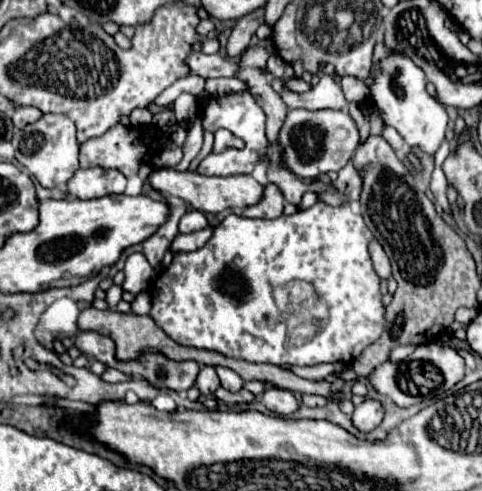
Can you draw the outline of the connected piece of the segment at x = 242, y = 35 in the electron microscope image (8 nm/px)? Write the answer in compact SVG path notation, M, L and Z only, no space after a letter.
M265 7L237 19L237 23L229 35L229 41L227 41L227 55L229 57L239 57L249 47L251 37L255 35L257 27L263 23L263 15L265 15Z

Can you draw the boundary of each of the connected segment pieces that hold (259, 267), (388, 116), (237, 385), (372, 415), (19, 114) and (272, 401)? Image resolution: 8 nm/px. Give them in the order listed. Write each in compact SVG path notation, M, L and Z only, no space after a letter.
M319 201L305 211L297 211L295 215L289 215L289 217L281 215L277 219L247 219L247 217L231 213L213 229L213 237L201 249L191 251L191 253L175 253L173 255L173 263L157 277L157 281L151 287L151 291L153 291L151 317L179 345L217 351L225 357L243 359L249 363L273 363L273 365L351 363L367 345L375 343L381 337L383 321L385 321L385 307L381 305L381 293L379 293L379 277L373 271L371 259L367 253L367 245L371 239L373 239L373 235L367 229L363 217L353 213L349 203L345 203L343 207L331 207L331 205L325 205Z
M393 51L379 61L379 69L375 69L373 73L371 97L381 113L383 123L395 127L403 135L409 147L421 149L425 153L435 153L445 139L447 113L443 105L427 93L425 85L427 85L427 77L423 69L419 65L413 65L411 57Z
M215 367L215 369L217 369L217 375L221 379L223 389L229 389L231 393L235 393L235 391L239 391L243 387L243 379L235 371L231 371L227 367Z
M363 401L361 405L355 407L353 417L351 417L353 425L361 431L361 433L369 433L373 431L381 421L383 421L383 407L379 401Z
M21 107L21 109L15 109L13 111L13 125L15 127L25 127L27 123L33 123L41 117L41 111L39 109L33 109L33 107Z
M269 387L263 393L263 403L271 413L277 413L281 417L287 417L291 413L295 413L299 409L299 401L291 391L285 389L277 389L277 387Z

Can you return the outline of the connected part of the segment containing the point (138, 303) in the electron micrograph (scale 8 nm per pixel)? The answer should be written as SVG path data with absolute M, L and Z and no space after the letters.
M145 291L145 293L139 293L137 299L131 303L133 305L133 313L137 315L149 315L149 309L151 309L151 295Z

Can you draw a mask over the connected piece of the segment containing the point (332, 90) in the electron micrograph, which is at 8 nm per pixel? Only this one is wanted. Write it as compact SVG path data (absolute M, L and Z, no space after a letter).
M331 75L321 77L321 81L313 89L309 89L307 93L301 93L301 95L287 91L283 87L283 79L275 79L273 89L283 97L283 101L289 109L303 107L303 109L317 111L317 109L347 109L347 105L349 105L349 101L345 99L345 95L341 91L341 85L335 83L335 79Z

